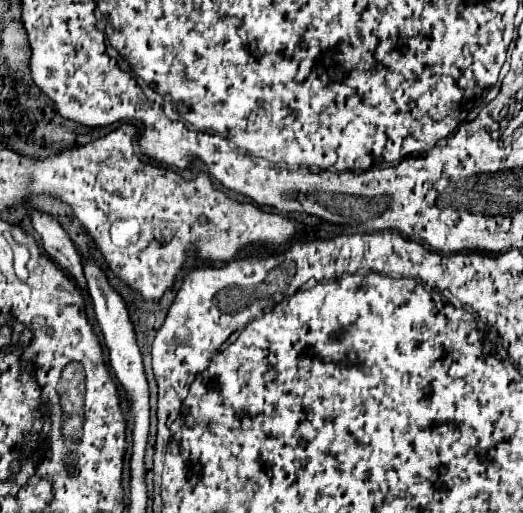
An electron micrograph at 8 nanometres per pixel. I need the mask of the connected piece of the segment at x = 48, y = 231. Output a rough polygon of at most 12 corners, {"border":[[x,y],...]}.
{"border":[[31,210],[43,248],[87,290],[81,258],[51,214]]}

